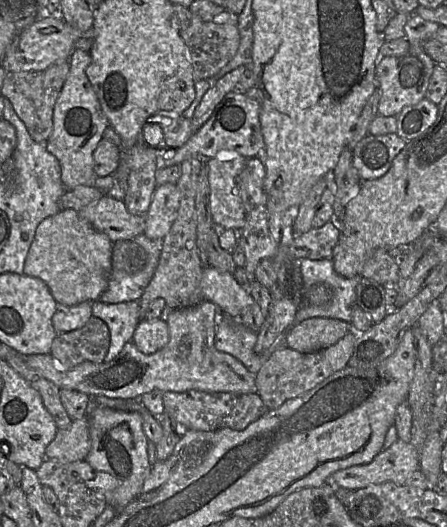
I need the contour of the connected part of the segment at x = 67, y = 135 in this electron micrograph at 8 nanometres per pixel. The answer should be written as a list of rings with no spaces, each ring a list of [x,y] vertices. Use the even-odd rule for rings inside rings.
[[[75,48],[69,59],[69,72],[62,90],[57,98],[53,111],[53,129],[46,142],[48,152],[54,155],[61,166],[61,179],[67,189],[74,189],[78,186],[94,186],[96,174],[93,169],[93,152],[103,138],[105,129],[109,122],[103,113],[97,95],[86,75],[86,69],[92,58],[89,52]]]

